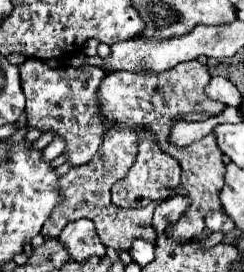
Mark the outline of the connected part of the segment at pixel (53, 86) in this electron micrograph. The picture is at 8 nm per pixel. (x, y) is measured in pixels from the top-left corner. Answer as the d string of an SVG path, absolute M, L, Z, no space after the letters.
M26 59L20 65L22 91L26 95L26 115L28 125L40 131L56 131L56 135L66 139L66 153L72 165L82 165L94 151L102 145L106 131L114 125L100 111L98 87L106 77L104 69L86 65L82 69L74 67L48 67L40 59Z

